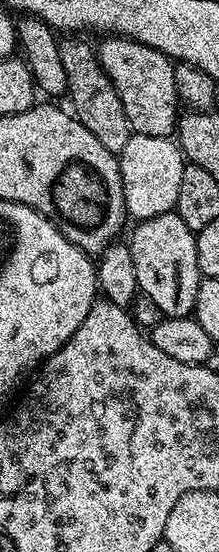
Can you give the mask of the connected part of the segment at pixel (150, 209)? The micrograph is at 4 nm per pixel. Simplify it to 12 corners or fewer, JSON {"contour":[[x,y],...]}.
{"contour":[[132,133],[119,153],[126,213],[176,207],[187,161],[172,137]]}

